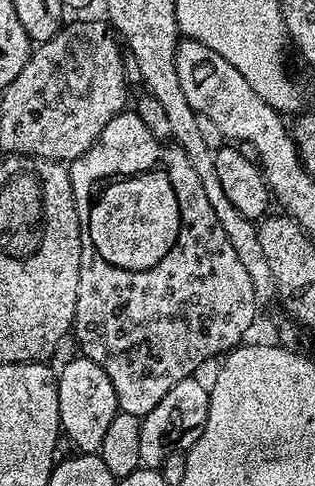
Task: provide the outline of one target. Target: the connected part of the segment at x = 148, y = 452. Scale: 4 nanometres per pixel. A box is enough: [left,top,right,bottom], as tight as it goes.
[140,378,209,469]

